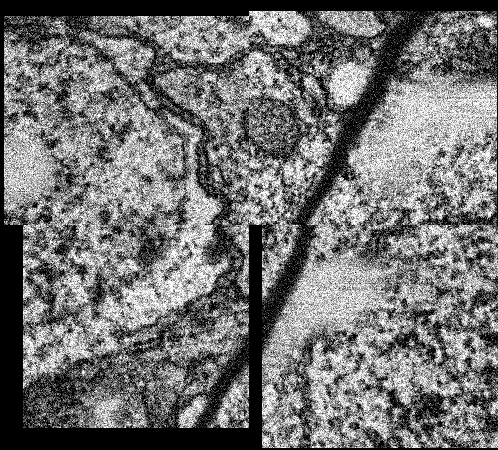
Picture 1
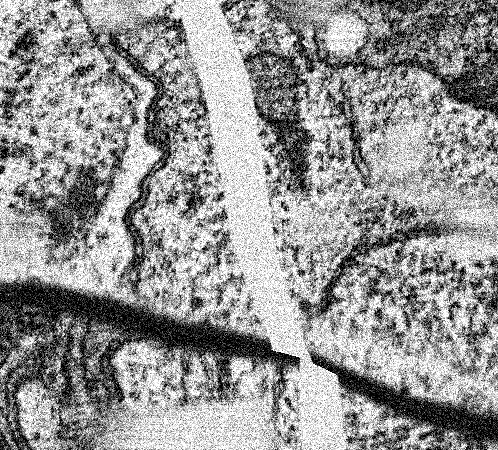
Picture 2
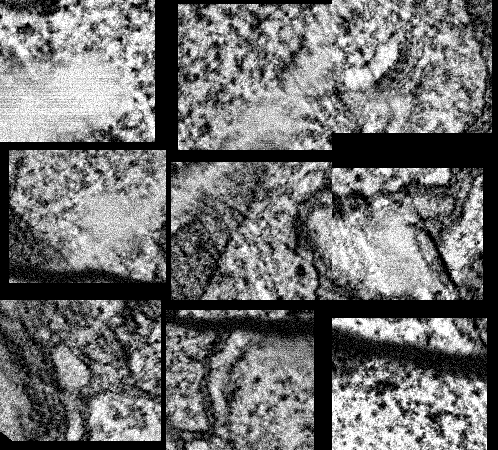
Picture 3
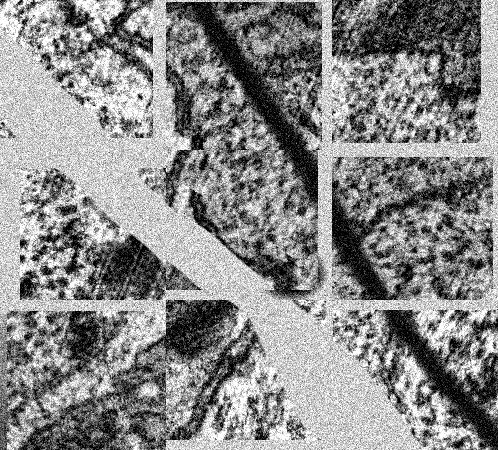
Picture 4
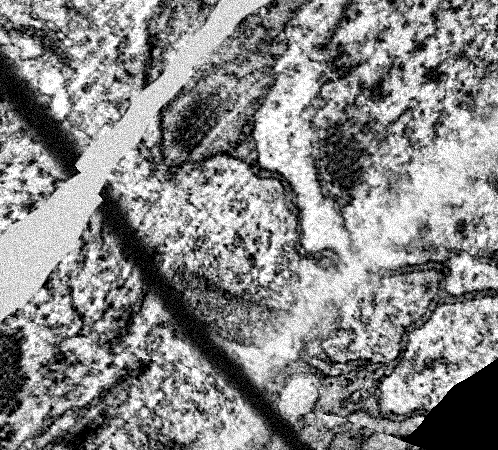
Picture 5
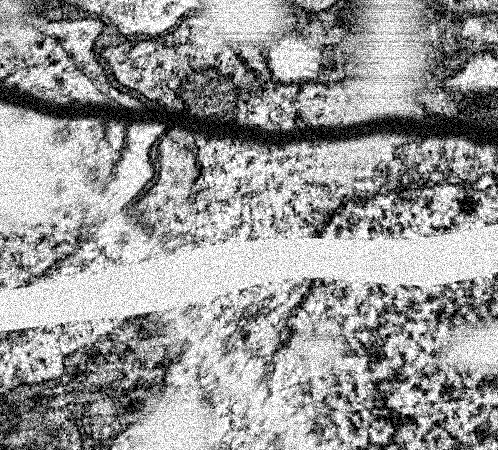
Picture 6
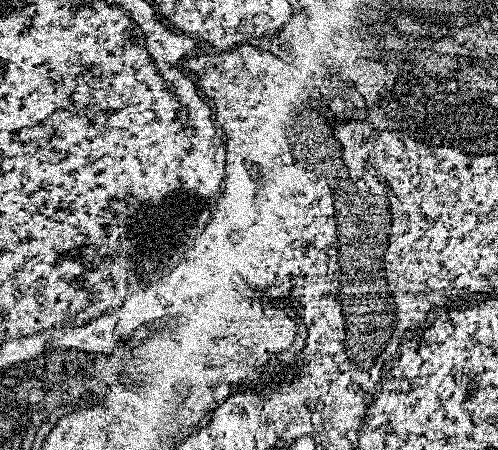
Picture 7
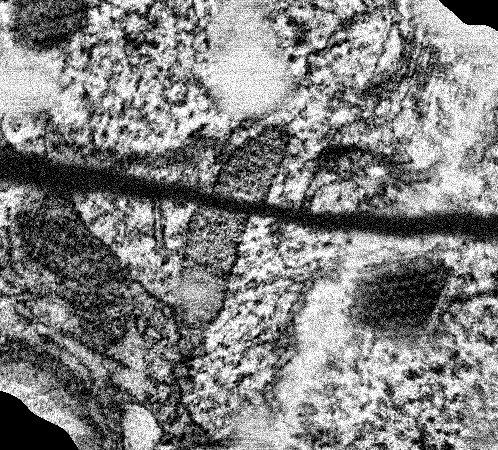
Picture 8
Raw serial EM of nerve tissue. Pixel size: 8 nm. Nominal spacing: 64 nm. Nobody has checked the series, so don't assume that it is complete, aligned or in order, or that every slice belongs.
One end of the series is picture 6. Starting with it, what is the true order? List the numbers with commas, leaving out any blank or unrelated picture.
6, 1, 2, 5, 4, 3, 7, 8

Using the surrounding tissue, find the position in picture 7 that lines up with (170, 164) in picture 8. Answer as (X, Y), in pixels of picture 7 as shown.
(447, 312)

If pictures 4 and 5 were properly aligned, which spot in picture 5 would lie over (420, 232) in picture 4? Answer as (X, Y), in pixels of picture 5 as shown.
(105, 288)

